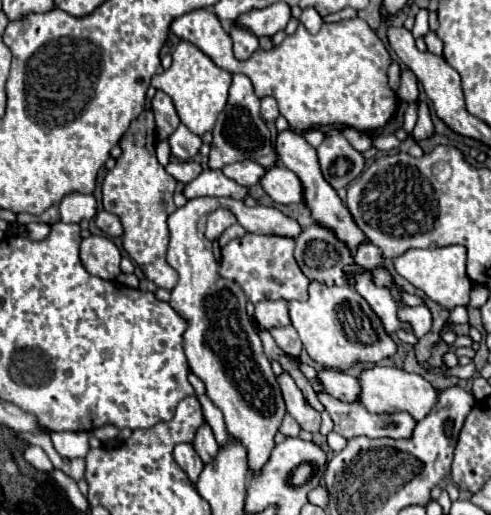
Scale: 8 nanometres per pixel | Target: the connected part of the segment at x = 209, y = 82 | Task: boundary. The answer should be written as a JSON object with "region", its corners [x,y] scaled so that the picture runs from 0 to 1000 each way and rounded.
{"region":[[[367,80],[350,103],[350,126],[330,146],[310,150],[310,169],[334,177],[354,196],[367,235],[399,262],[415,262],[440,239],[440,227],[464,196],[464,169],[473,146],[460,134],[448,134],[420,103],[383,80]]]}

